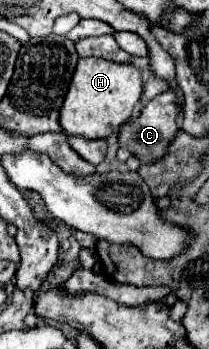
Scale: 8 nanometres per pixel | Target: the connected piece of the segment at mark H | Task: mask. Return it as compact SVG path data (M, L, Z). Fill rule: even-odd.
M84 57L78 61L76 71L66 93L60 125L66 135L82 135L86 139L104 139L118 131L118 127L132 115L134 105L142 97L142 77L132 63L106 61L102 57Z

